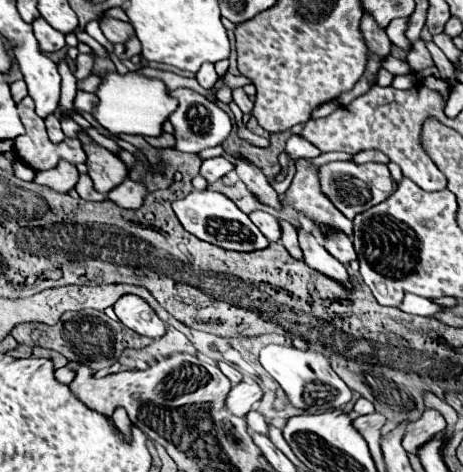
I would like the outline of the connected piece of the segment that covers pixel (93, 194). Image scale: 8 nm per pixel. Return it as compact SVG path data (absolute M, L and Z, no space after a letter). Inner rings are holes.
M80 175L80 181L76 185L76 191L82 199L88 199L88 201L102 201L102 193L98 193L94 187L92 187L92 179L90 175Z

